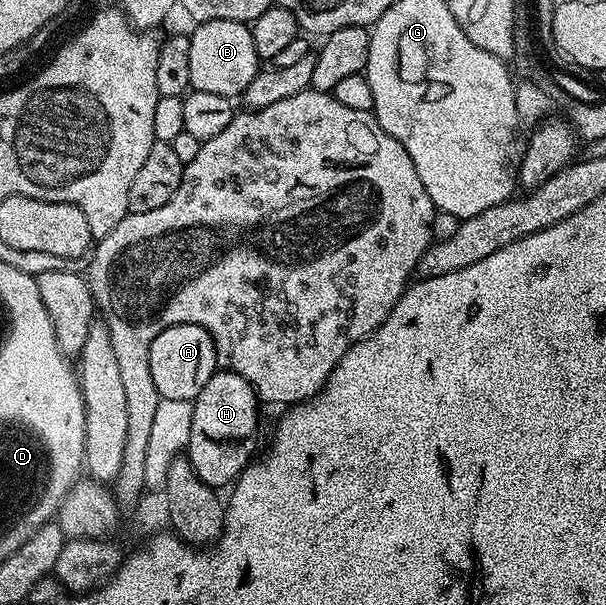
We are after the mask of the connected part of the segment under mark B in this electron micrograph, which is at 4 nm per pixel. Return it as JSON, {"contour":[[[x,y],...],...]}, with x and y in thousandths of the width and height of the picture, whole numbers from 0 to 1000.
{"contour":[[[355,31],[333,35],[325,50],[312,55],[315,64],[315,142],[328,150],[348,150],[348,157],[368,157],[380,164],[399,159],[427,119],[427,96],[421,84],[421,64],[414,64],[411,41],[401,35]]]}

